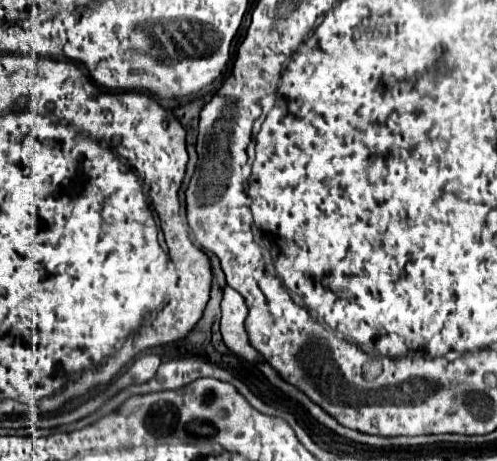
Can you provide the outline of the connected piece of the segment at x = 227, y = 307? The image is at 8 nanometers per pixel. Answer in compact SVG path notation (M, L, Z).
M230 286L224 288L224 298L222 298L222 320L220 320L220 332L222 332L222 338L224 338L224 344L238 356L246 358L248 362L256 364L258 370L276 386L280 388L284 394L288 394L290 398L296 398L300 404L308 406L310 414L312 410L322 410L318 404L314 404L304 392L296 390L294 386L290 386L284 378L280 378L280 374L264 360L264 356L252 348L248 336L246 336L246 328L244 328L244 322L246 322L246 316L248 316L248 306L244 302L244 298Z

